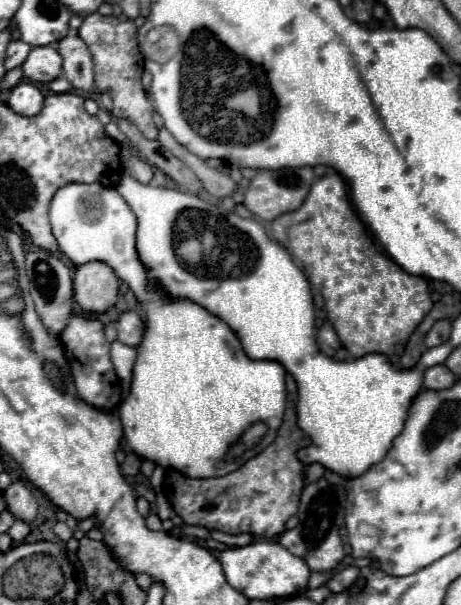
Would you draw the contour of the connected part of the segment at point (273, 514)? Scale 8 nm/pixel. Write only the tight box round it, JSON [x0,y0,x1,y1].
[163,405,305,539]

